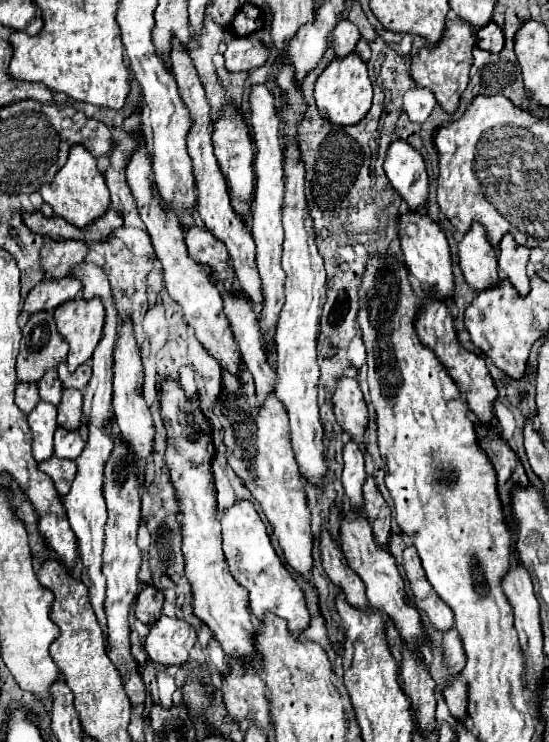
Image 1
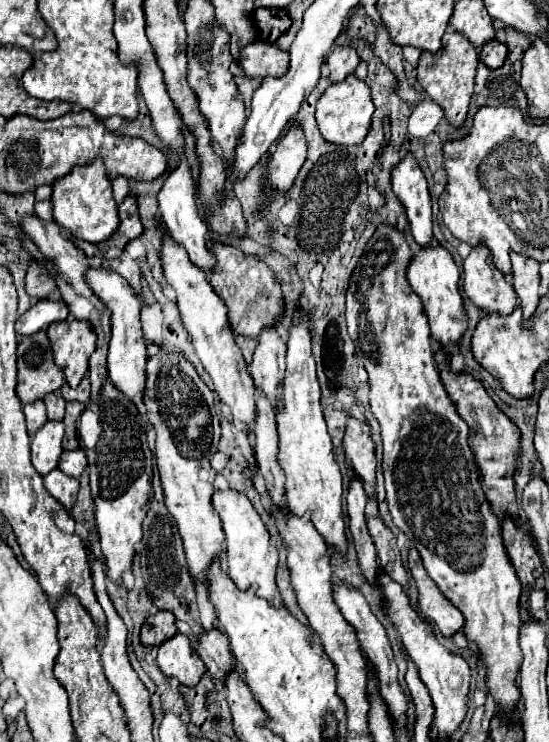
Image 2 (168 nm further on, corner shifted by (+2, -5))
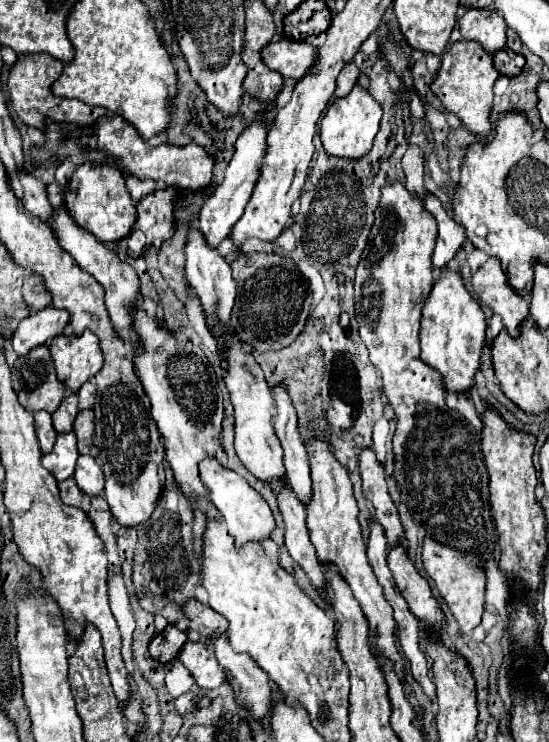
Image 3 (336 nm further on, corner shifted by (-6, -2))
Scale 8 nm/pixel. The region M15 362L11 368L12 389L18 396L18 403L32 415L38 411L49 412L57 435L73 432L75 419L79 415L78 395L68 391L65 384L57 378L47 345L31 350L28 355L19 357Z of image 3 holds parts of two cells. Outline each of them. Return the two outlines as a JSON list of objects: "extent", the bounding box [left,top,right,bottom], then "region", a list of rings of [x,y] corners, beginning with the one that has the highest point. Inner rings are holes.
[{"extent":[11,345,68,415],"region":[[[47,345],[31,350],[28,355],[19,357],[15,362],[14,367],[11,368],[12,389],[18,396],[18,403],[32,415],[38,411],[49,412],[50,415],[56,413],[56,409],[67,395],[68,389],[57,378]]]},{"extent":[51,391,79,435],"region":[[[68,391],[62,403],[60,403],[60,406],[56,409],[56,413],[51,414],[54,430],[56,430],[57,435],[73,432],[75,419],[77,415],[79,415],[78,404],[77,393]]]}]

